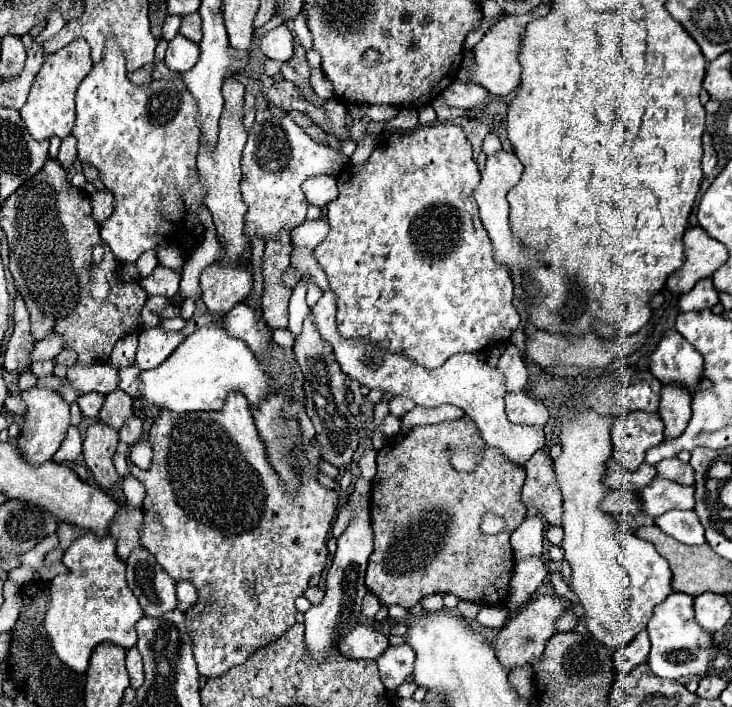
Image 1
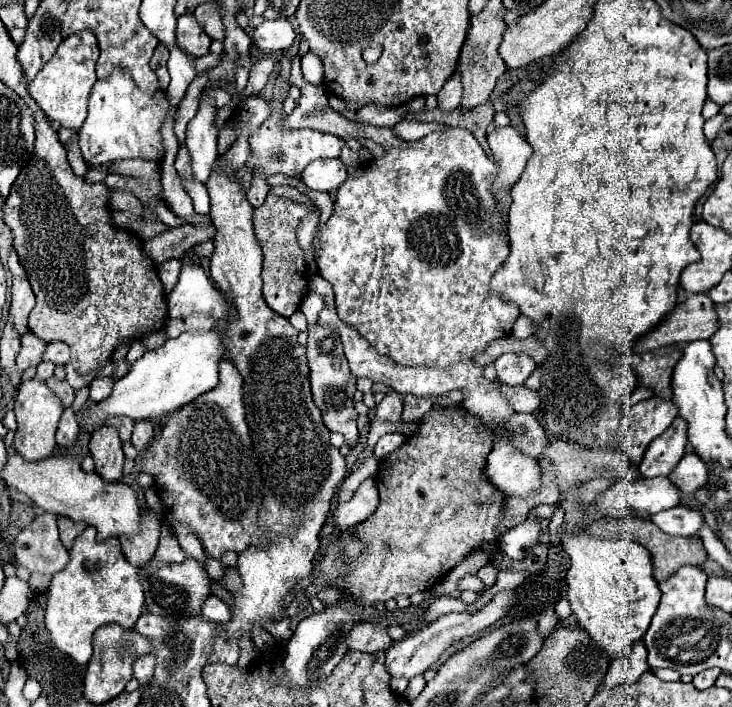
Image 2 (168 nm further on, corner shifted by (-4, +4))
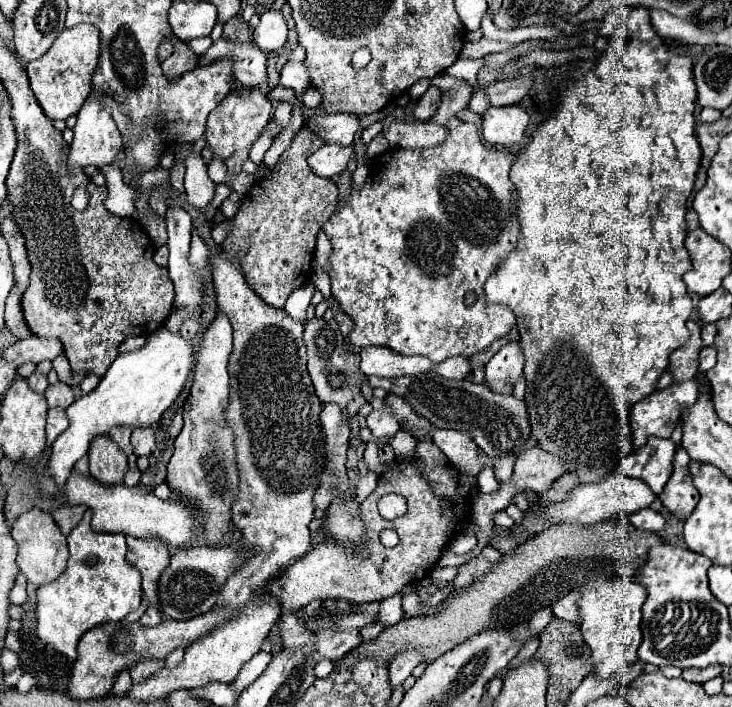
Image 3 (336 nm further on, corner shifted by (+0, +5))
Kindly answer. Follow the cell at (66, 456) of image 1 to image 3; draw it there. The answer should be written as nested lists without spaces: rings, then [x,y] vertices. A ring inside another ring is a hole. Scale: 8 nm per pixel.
[[[50,408],[48,410],[48,418],[46,418],[46,436],[48,436],[48,444],[52,444],[58,434],[62,434],[68,428],[68,418],[64,408]]]

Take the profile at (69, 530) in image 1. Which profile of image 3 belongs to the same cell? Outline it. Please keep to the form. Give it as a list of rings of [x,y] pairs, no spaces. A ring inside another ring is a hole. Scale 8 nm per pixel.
[[[62,504],[60,508],[52,510],[52,516],[56,520],[56,524],[60,526],[60,530],[68,536],[72,532],[72,528],[78,524],[78,520],[84,516],[84,506],[70,506],[70,504]]]

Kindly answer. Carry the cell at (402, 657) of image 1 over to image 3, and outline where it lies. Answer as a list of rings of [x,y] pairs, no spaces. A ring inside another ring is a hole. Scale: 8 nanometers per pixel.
[[[406,650],[406,652],[400,652],[392,662],[390,662],[390,686],[392,690],[398,688],[414,670],[414,666],[418,666],[422,662],[422,654],[418,650]]]

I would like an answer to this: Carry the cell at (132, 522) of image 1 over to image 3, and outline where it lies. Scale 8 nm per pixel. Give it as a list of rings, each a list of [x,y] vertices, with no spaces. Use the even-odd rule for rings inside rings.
[[[154,540],[154,542],[128,542],[126,560],[134,566],[142,576],[142,592],[148,598],[150,606],[160,610],[160,602],[156,600],[156,580],[160,580],[160,572],[168,566],[170,552],[168,548]]]

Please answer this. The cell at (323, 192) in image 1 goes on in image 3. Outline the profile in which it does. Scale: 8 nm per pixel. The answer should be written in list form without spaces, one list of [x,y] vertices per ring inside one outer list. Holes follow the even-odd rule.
[[[326,144],[308,158],[308,164],[318,176],[332,178],[342,170],[346,170],[346,164],[352,158],[352,154],[354,154],[354,146]]]

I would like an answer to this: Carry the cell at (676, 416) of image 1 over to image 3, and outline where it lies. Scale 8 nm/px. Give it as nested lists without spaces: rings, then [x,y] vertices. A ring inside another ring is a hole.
[[[648,438],[646,446],[630,454],[616,472],[628,478],[644,480],[654,494],[660,494],[672,474],[674,452],[676,444],[672,440]]]

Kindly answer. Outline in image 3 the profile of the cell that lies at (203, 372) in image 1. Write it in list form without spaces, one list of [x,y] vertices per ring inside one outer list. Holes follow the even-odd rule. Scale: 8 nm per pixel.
[[[166,328],[154,332],[140,350],[118,354],[108,372],[102,376],[100,384],[66,408],[70,426],[52,444],[48,460],[48,474],[56,482],[56,486],[60,490],[64,488],[74,464],[88,454],[90,440],[94,440],[96,436],[108,434],[118,426],[128,426],[134,430],[156,424],[162,412],[182,392],[186,380],[192,374],[192,368],[194,344],[190,340],[184,340],[180,334],[168,332]]]

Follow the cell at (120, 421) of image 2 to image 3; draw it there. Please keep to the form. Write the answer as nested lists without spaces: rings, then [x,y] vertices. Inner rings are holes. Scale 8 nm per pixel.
[[[116,428],[116,430],[112,430],[110,432],[110,438],[120,446],[120,450],[124,452],[124,454],[134,454],[134,448],[132,448],[132,444],[130,444],[130,434],[132,434],[132,428]]]

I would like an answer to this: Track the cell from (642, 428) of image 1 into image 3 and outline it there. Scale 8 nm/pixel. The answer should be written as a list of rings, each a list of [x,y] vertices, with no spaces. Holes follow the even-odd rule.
[[[686,380],[684,384],[672,384],[664,390],[656,390],[650,396],[634,404],[632,410],[632,434],[634,448],[642,448],[648,436],[670,438],[684,408],[692,406],[698,398],[698,384]]]

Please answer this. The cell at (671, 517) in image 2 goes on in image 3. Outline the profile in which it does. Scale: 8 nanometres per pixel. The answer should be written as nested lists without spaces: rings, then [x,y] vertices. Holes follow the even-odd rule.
[[[652,508],[632,512],[632,516],[626,516],[624,522],[634,526],[634,528],[638,528],[638,530],[644,530],[644,532],[660,532],[660,530],[664,530],[664,524],[666,524],[662,514],[658,514]]]

